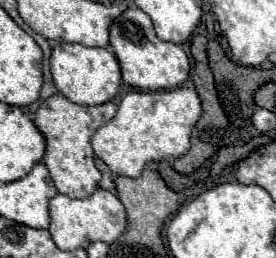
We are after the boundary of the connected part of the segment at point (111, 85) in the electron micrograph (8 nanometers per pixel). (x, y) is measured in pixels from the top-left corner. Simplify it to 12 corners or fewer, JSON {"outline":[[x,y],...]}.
{"outline":[[59,43],[55,87],[77,105],[111,101],[121,69],[109,49]]}

